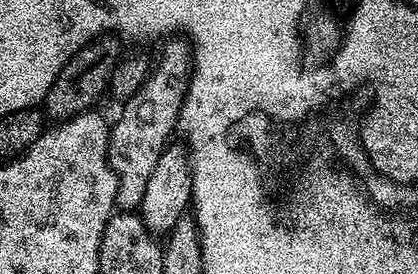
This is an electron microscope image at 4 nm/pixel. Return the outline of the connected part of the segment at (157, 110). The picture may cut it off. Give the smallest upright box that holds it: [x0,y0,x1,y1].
[107,39,193,210]

